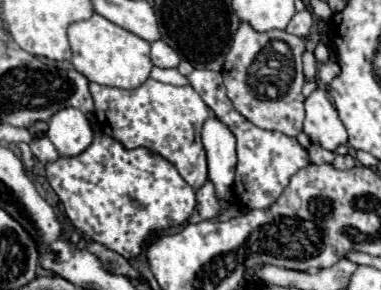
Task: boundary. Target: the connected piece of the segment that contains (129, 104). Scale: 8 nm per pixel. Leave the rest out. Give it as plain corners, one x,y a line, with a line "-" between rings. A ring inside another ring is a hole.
147,80
135,90
121,90
101,84
89,84
95,100
95,116
109,130
109,136
127,150
147,148
151,154
169,160
181,178
199,190
207,182
207,160
201,144
201,126
209,118
209,108
191,86
171,86

